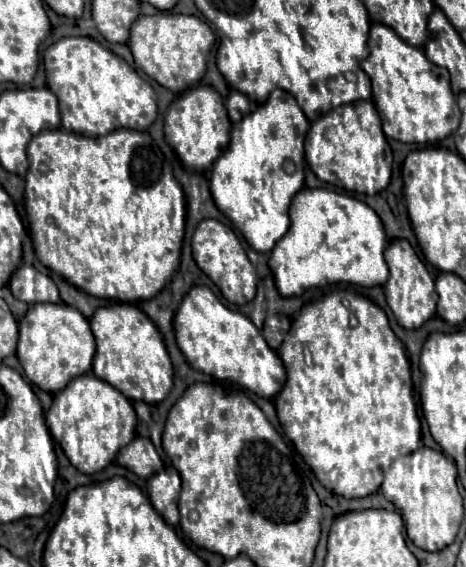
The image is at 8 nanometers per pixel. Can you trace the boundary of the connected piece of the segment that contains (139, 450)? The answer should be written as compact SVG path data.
M137 436L131 444L127 444L127 448L119 450L117 462L127 470L131 470L133 474L137 474L139 478L151 478L155 472L163 468L163 462L155 452L151 440L141 436Z

